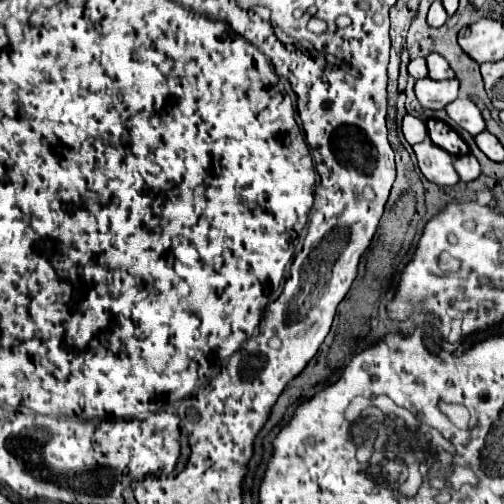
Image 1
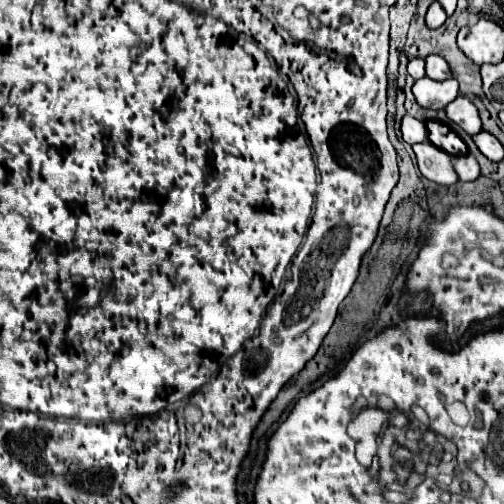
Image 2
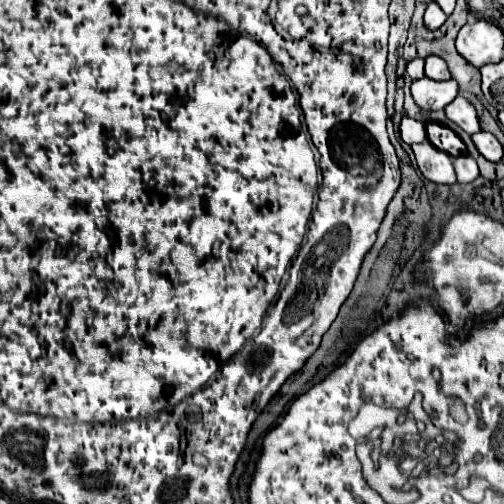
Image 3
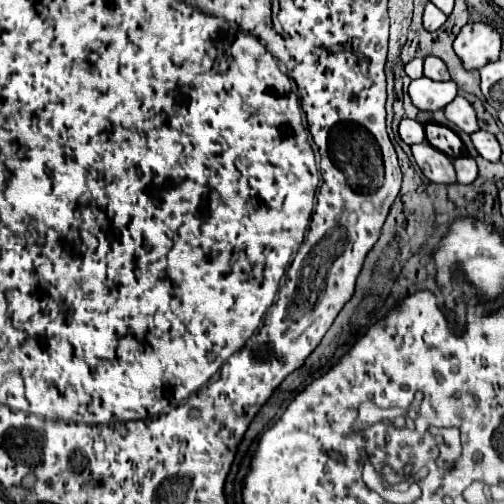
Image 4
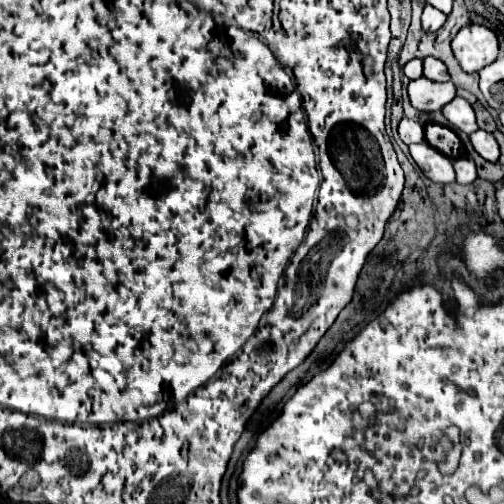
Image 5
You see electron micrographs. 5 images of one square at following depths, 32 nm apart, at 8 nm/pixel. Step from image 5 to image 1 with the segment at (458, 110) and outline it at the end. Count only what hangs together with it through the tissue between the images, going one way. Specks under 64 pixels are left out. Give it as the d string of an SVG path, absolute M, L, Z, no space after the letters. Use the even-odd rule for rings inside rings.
M464 96L456 98L454 102L450 102L450 104L446 106L446 112L448 112L448 116L450 116L460 128L464 128L466 132L470 132L472 136L484 132L484 118L482 118L478 106L476 106L470 98L464 98Z

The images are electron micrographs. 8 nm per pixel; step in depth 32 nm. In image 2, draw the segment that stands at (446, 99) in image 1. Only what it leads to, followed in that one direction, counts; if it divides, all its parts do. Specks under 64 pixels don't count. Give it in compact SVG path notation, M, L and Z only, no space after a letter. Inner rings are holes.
M424 76L414 82L412 94L422 108L442 110L458 96L458 82L454 78L436 82L436 80L430 80Z

